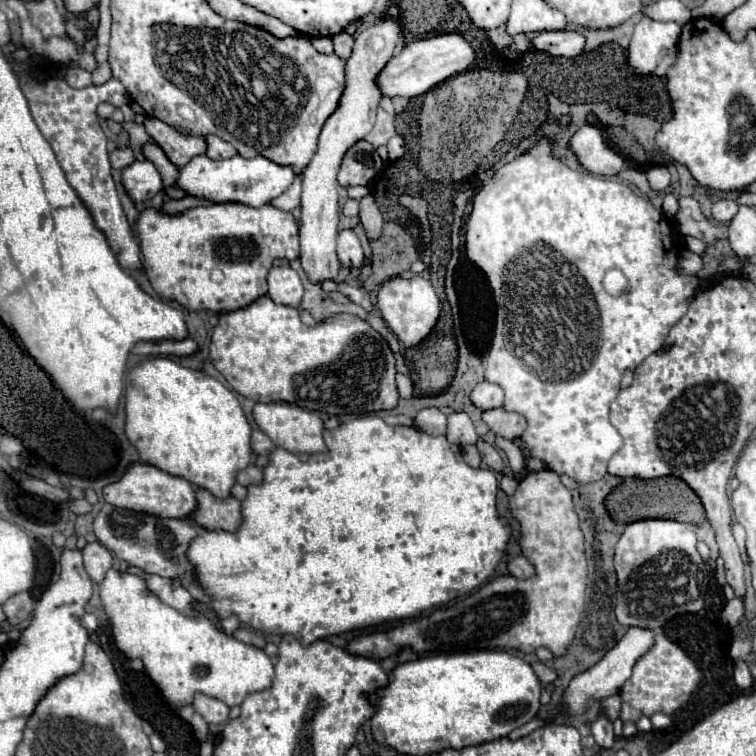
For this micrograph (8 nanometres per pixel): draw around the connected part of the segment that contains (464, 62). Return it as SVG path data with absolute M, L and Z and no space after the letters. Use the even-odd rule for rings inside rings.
M456 33L414 41L394 55L378 75L378 89L384 97L418 97L454 73L466 71L474 61L474 49Z

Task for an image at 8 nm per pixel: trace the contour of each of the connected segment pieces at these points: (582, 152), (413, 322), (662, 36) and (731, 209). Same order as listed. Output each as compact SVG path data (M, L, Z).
M592 125L580 127L572 135L568 149L576 155L578 163L594 175L614 177L626 165L626 161L616 151L612 151L608 147L602 131L598 127L592 127Z
M390 277L380 289L378 289L378 309L386 325L396 333L398 341L404 347L414 347L418 341L422 341L428 333L430 327L436 325L438 315L440 315L440 299L434 293L432 283L426 277L412 277L412 279L402 279L402 277Z
M644 17L628 45L628 65L640 75L652 75L668 49L676 47L680 29L678 23L660 23Z
M720 199L712 205L712 215L716 221L730 221L738 211L738 205L736 201L730 201L730 199Z

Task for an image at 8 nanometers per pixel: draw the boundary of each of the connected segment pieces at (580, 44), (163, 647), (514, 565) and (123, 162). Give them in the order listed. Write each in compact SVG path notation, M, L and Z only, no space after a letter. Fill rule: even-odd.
M564 29L564 31L540 31L532 39L534 49L546 51L550 55L560 55L560 57L576 57L584 49L584 35L574 29Z
M108 569L100 583L100 599L112 623L116 647L126 657L144 661L150 679L160 687L172 707L190 703L194 693L204 693L234 707L242 705L246 695L272 685L274 667L262 649L236 641L202 615L186 617L164 605L150 593L144 579Z
M522 555L512 557L512 559L508 561L508 571L510 571L514 577L518 577L518 579L526 579L526 577L534 575L534 567L532 567L530 561L526 561L526 557L522 557Z
M130 147L114 149L110 153L110 165L112 165L112 169L124 169L124 167L132 165L134 161L136 161L136 157L134 157L134 151Z

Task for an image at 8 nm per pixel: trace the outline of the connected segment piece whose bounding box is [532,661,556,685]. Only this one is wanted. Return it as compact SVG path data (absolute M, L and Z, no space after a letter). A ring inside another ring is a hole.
M540 661L532 663L532 669L534 669L534 673L538 675L538 679L540 679L542 685L548 685L548 683L552 683L552 681L556 679L556 673L550 671L550 669L548 669L544 663L540 663Z

